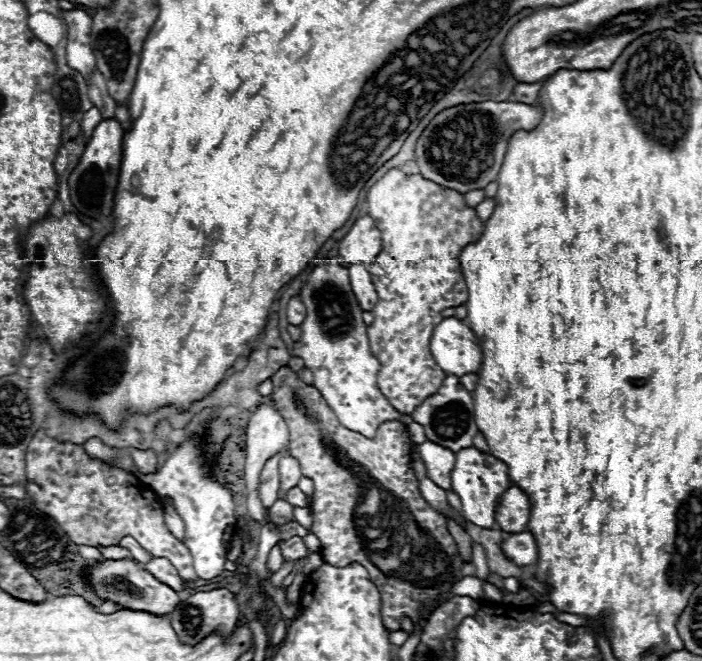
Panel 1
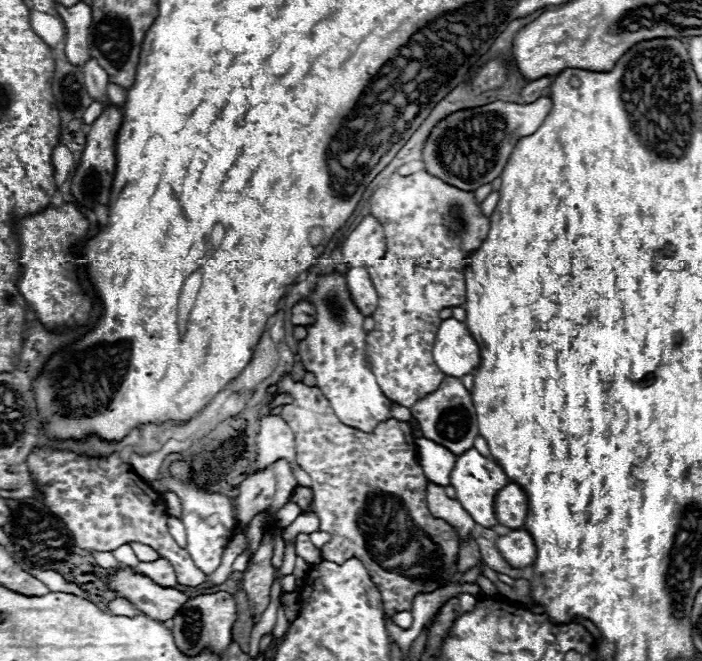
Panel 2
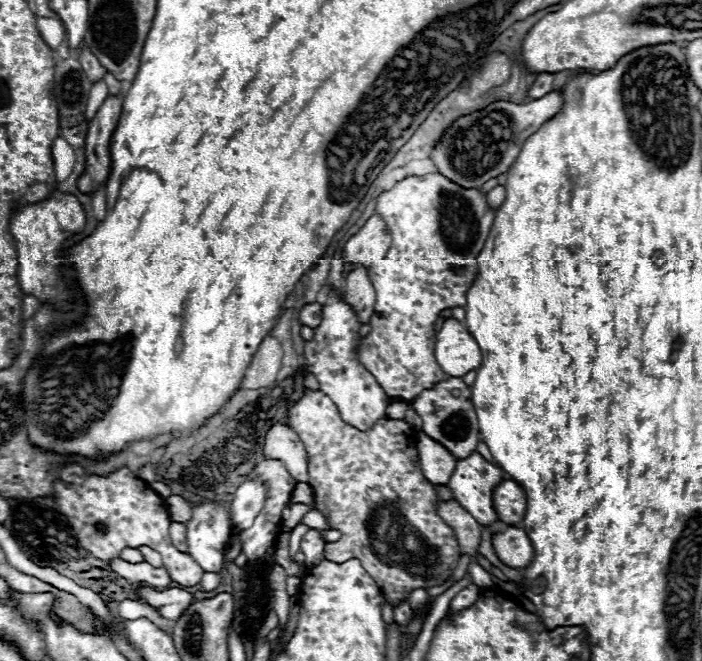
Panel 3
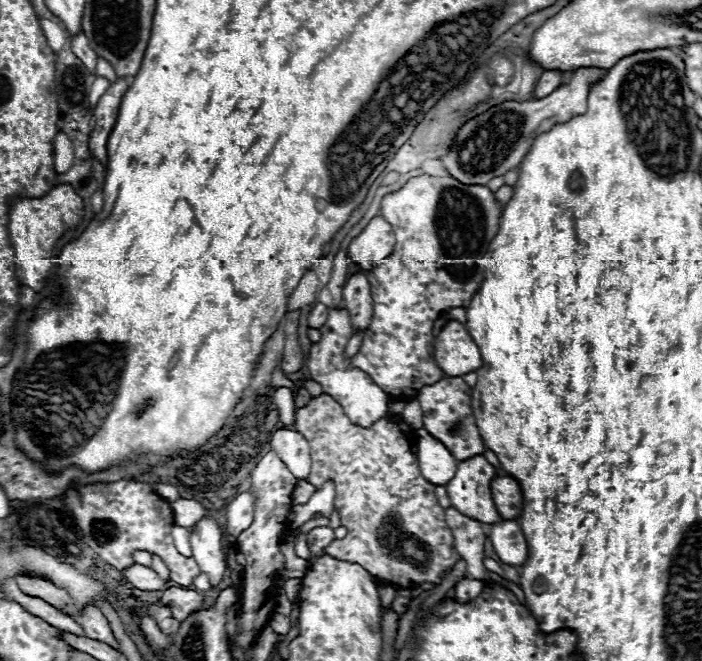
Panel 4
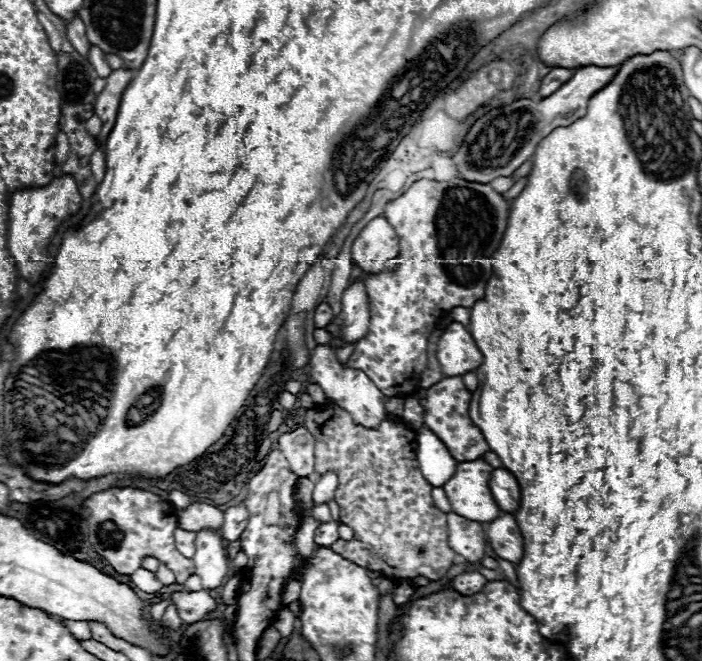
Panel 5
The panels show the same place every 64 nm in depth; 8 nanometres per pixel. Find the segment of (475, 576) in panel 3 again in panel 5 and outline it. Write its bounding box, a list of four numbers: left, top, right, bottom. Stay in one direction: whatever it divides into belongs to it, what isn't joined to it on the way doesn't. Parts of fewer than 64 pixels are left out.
[446,512,486,564]

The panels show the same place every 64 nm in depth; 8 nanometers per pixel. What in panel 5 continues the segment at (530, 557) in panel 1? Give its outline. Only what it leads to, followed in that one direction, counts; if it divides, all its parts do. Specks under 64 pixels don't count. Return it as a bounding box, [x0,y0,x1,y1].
[486,514,524,564]

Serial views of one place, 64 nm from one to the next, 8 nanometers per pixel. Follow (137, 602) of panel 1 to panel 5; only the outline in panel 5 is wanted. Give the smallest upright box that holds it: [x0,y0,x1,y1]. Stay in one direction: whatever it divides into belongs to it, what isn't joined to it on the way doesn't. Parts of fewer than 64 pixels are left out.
[168,590,216,622]

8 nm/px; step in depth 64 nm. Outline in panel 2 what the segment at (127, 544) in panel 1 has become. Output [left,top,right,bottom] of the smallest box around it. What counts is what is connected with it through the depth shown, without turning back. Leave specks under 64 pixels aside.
[130,542,160,562]

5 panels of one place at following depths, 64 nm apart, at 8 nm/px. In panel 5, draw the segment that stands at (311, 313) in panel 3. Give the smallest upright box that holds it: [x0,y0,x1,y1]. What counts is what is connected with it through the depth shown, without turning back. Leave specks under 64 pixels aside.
[314,302,334,328]

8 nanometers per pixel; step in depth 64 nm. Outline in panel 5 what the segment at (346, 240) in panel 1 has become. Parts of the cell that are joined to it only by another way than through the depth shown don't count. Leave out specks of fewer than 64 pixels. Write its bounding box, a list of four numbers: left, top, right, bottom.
[352,216,400,274]

